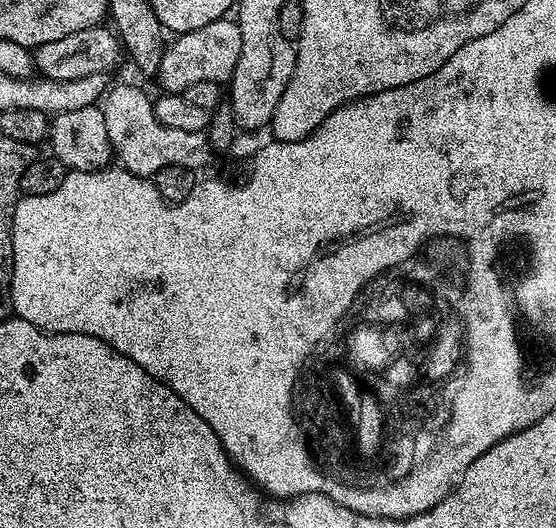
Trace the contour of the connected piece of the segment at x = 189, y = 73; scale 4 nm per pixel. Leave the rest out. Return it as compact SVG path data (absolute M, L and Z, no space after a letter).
M229 17L216 20L212 24L204 24L204 28L196 28L187 34L177 35L165 47L156 81L162 85L161 89L167 94L184 94L185 89L192 84L205 81L229 83L236 68L236 60L240 60L241 43L238 23Z

